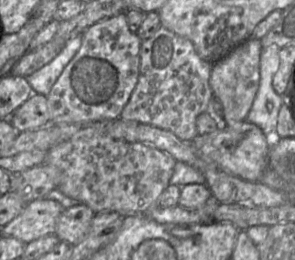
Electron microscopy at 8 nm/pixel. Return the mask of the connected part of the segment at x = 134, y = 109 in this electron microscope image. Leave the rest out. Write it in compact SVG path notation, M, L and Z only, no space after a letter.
M160 26L153 36L141 42L138 81L119 118L152 125L172 132L183 141L192 141L198 135L196 119L207 111L213 98L209 85L212 65L199 57L190 40Z

